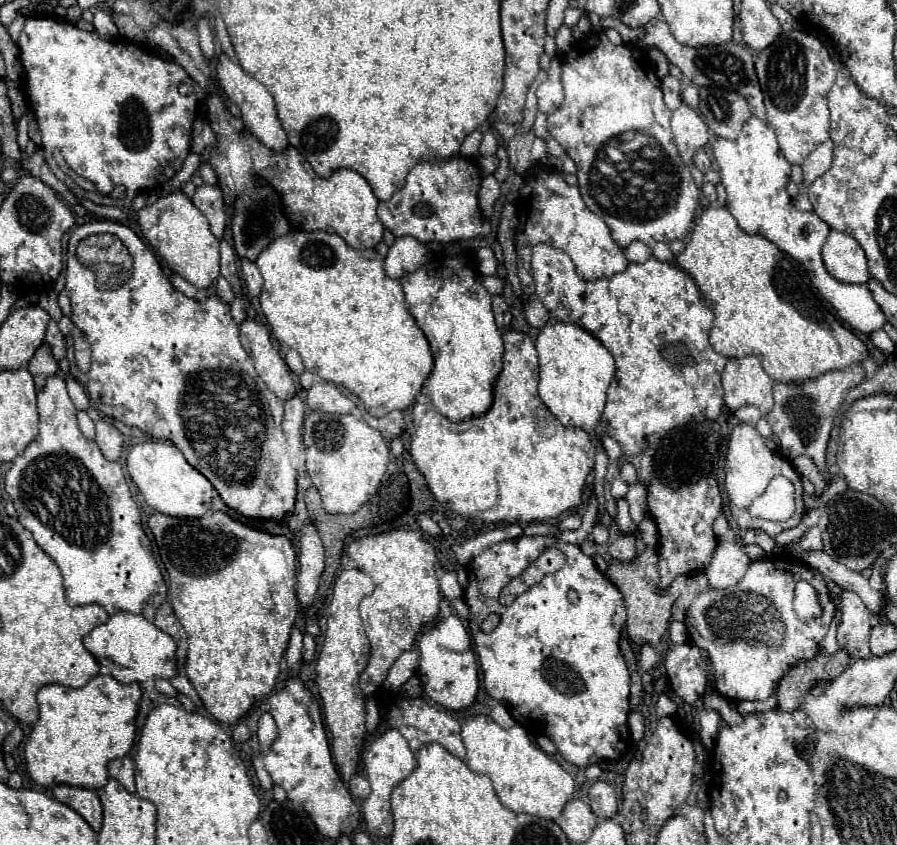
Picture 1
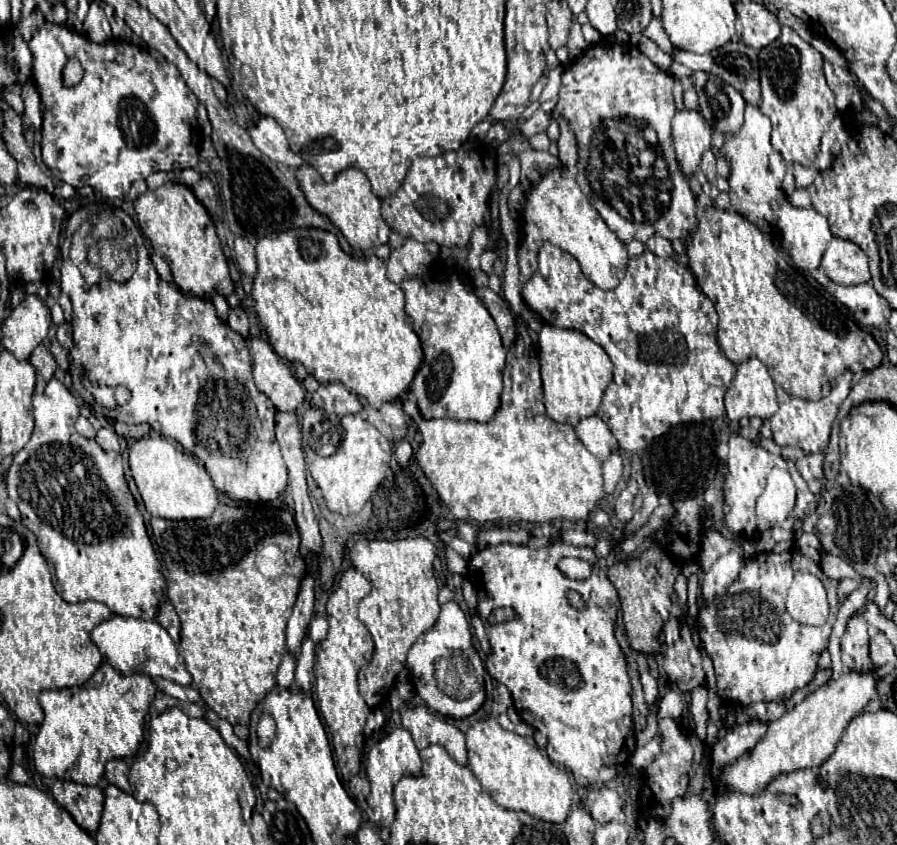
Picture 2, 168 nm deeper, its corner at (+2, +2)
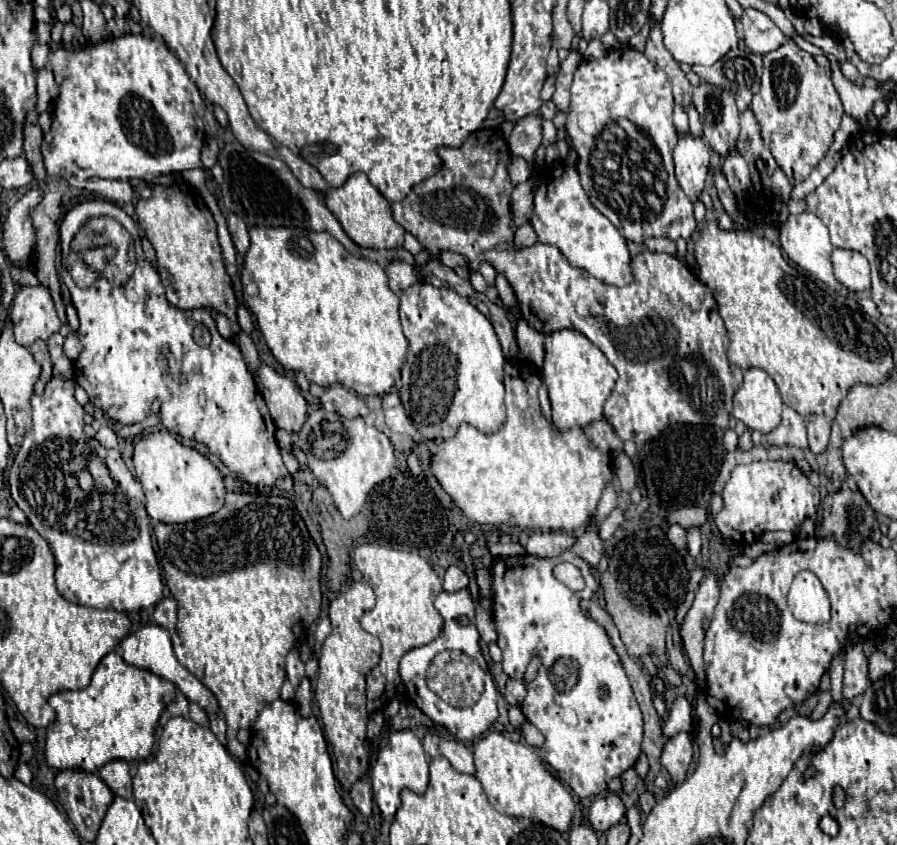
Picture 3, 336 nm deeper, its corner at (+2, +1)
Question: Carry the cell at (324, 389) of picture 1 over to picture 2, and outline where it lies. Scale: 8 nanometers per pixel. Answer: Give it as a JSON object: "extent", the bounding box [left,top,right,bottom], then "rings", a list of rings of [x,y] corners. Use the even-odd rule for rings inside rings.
{"extent":[312,383,362,415],"rings":[[[328,383],[320,385],[320,389],[312,395],[312,403],[326,413],[336,413],[336,415],[350,415],[358,413],[362,409],[358,395],[350,393],[342,383]]]}

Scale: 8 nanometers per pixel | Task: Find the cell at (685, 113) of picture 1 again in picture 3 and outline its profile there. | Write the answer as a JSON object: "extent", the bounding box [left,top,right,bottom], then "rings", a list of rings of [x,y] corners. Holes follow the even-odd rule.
{"extent":[674,132,710,202],"rings":[[[690,132],[678,134],[678,144],[674,148],[676,178],[686,196],[694,202],[700,198],[704,180],[710,166],[710,150],[702,136],[692,136]]]}

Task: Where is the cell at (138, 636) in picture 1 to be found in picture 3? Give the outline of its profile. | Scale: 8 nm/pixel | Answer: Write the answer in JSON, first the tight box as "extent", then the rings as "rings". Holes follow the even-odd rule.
{"extent":[118,624,220,714],"rings":[[[146,624],[146,626],[140,626],[140,628],[128,632],[128,634],[118,642],[118,650],[120,650],[124,662],[154,672],[156,676],[160,676],[160,678],[172,682],[188,700],[200,704],[206,712],[216,712],[216,714],[220,714],[218,702],[216,702],[214,694],[212,694],[198,678],[194,678],[194,676],[176,660],[174,650],[172,650],[172,642],[170,642],[170,634],[168,634],[166,629],[162,628],[162,626],[158,626],[158,624]]]}

